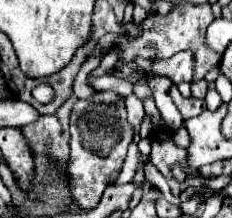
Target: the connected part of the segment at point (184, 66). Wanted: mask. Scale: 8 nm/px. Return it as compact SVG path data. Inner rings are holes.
M181 51L171 57L171 59L161 59L161 61L153 61L151 71L147 73L147 77L157 77L163 75L167 79L171 79L175 85L187 81L193 81L193 67L195 67L195 59L191 51Z

